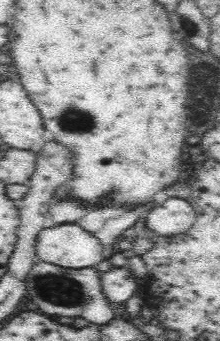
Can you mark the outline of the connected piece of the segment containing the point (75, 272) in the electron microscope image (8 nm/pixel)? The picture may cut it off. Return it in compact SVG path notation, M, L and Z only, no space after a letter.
M34 257L24 283L23 302L32 302L31 306L36 312L42 312L48 316L69 316L70 318L82 318L90 324L106 324L114 318L114 312L106 297L100 291L99 272L93 267L72 268L46 262Z

